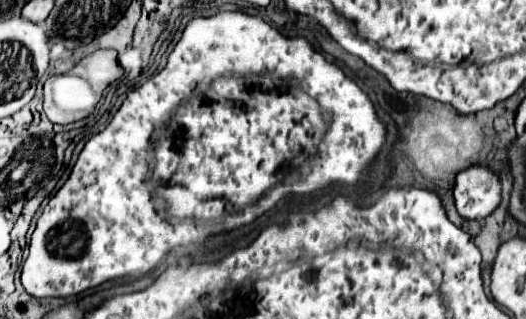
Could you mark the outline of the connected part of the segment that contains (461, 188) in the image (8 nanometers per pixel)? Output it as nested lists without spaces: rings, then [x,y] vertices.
[[[470,167],[456,177],[454,201],[466,219],[484,219],[500,203],[500,181],[484,167]]]

